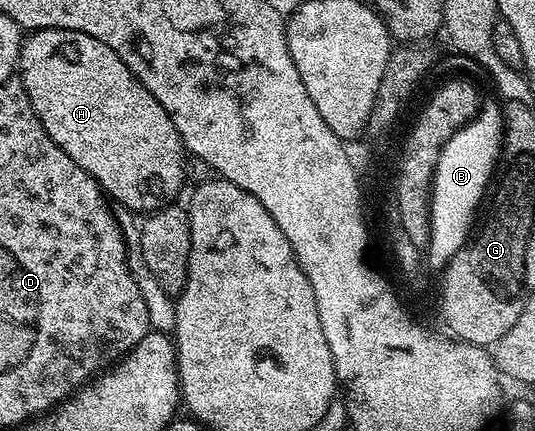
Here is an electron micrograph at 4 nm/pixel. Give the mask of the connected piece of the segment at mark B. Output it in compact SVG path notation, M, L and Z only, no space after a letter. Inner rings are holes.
M484 104L475 118L461 127L445 143L435 168L435 187L431 190L431 265L442 270L457 250L467 242L477 210L490 186L499 150L503 147L503 114L500 106Z

